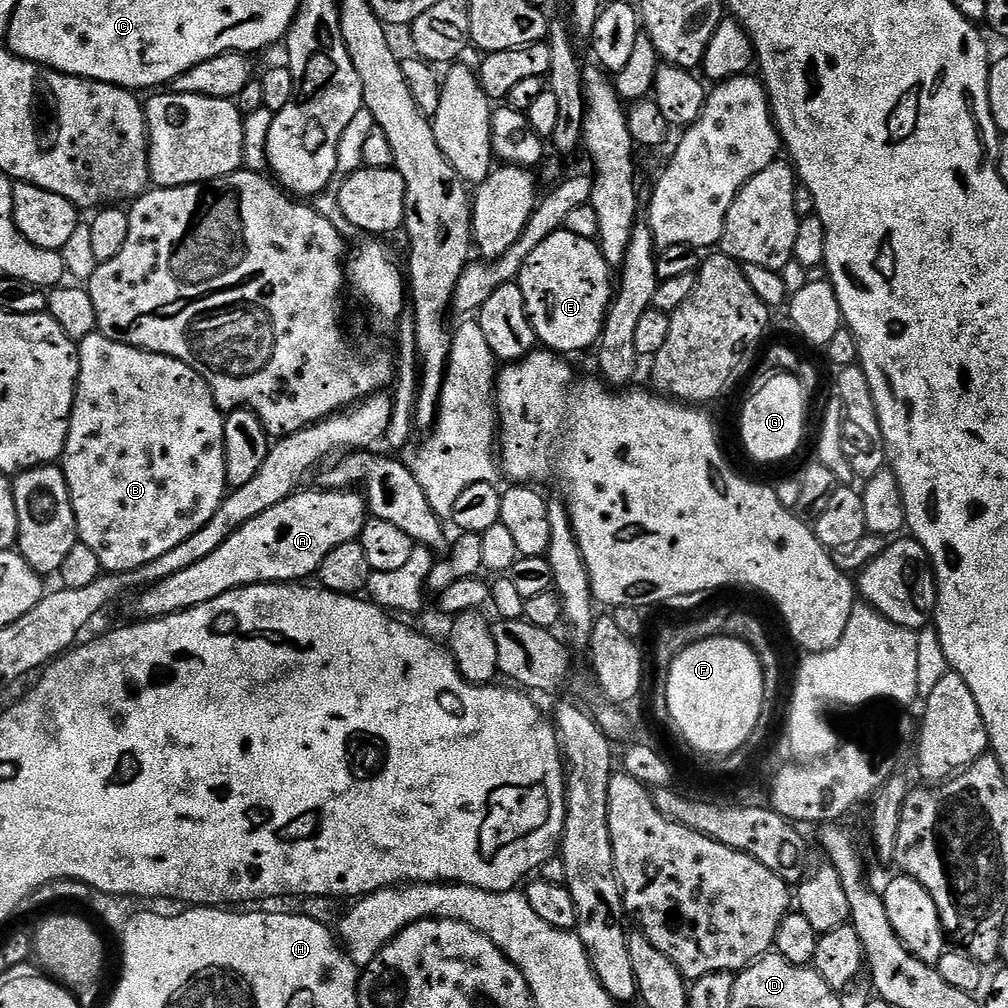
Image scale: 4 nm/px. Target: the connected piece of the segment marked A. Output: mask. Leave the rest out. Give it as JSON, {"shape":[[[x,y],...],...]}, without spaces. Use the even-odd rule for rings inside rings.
{"shape":[[[297,490],[293,492],[290,498],[286,498],[282,502],[278,502],[278,506],[270,506],[270,510],[266,510],[262,514],[258,514],[258,518],[250,518],[250,522],[246,522],[246,526],[242,526],[234,534],[230,534],[230,538],[226,538],[226,542],[222,542],[222,546],[218,546],[218,550],[214,550],[214,554],[210,554],[210,558],[202,558],[202,562],[194,562],[194,566],[190,566],[186,570],[182,570],[178,574],[170,574],[170,578],[166,578],[157,584],[151,584],[150,587],[143,589],[139,593],[140,601],[137,602],[136,608],[144,618],[159,618],[161,616],[169,616],[175,612],[184,612],[188,608],[194,606],[202,606],[202,602],[210,602],[214,598],[218,598],[222,594],[226,594],[235,588],[244,588],[248,584],[279,584],[281,582],[304,582],[309,578],[315,577],[320,571],[322,562],[326,558],[326,554],[330,554],[330,550],[334,550],[343,544],[351,544],[359,541],[362,530],[364,529],[364,521],[369,519],[370,513],[365,497],[356,490],[315,490],[316,492],[304,492],[305,490]]]}

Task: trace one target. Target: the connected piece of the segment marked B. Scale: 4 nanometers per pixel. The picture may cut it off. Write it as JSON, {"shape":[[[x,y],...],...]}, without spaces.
{"shape":[[[94,331],[79,341],[80,369],[76,383],[76,397],[72,403],[72,416],[68,419],[68,437],[62,457],[62,467],[66,486],[70,490],[70,502],[76,519],[76,534],[79,543],[90,546],[98,557],[101,569],[105,573],[133,572],[138,566],[146,566],[146,562],[154,562],[154,558],[162,558],[162,554],[174,550],[174,546],[186,542],[190,534],[198,534],[210,518],[214,518],[214,510],[224,500],[230,485],[226,478],[226,450],[224,449],[225,413],[214,402],[214,394],[210,386],[190,365],[157,352],[146,352],[143,348],[135,348],[122,342],[114,342],[106,338],[100,331]]]}

